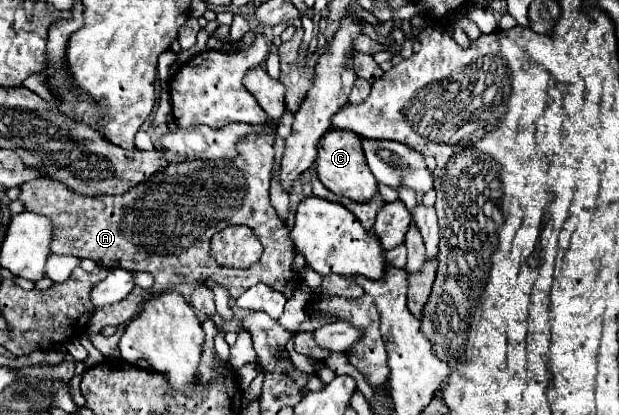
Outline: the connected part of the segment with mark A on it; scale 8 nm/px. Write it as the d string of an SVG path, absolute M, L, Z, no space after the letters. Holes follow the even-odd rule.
M275 132L259 135L247 135L237 146L239 156L233 160L193 160L183 164L169 164L155 172L147 182L133 186L129 192L121 196L81 196L71 192L65 184L49 178L37 178L21 186L21 200L25 208L35 214L43 214L51 218L55 226L55 238L51 244L53 254L69 254L77 258L89 258L105 268L127 268L127 270L143 270L153 274L155 284L147 292L147 300L153 294L165 292L165 288L175 288L185 282L217 282L229 290L233 298L239 298L253 284L267 284L279 292L283 292L283 282L293 277L291 264L294 259L294 245L289 238L289 230L275 214L269 202L269 182L273 172L273 144ZM239 224L249 226L255 236L263 244L263 258L245 270L231 270L227 266L215 264L211 258L211 236L225 226Z

